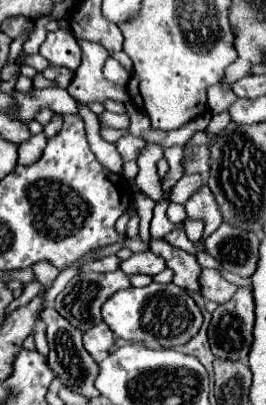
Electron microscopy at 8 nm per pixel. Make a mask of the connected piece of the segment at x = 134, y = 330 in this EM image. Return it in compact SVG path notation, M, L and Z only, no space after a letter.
M155 284L115 292L101 308L103 322L117 338L143 342L147 348L175 348L187 344L201 328L203 316L187 290L175 284Z

